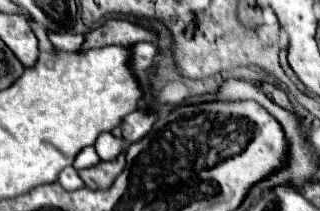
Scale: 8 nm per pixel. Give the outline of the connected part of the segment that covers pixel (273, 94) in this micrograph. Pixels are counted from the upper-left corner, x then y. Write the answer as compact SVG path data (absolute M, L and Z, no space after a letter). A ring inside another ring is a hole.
M268 84L268 88L264 86L264 92L268 94L268 98L272 98L272 100L274 100L274 104L278 104L278 106L282 106L282 108L290 106L290 100L288 100L288 96L284 94L284 90L274 88L274 86L270 86L270 84Z

